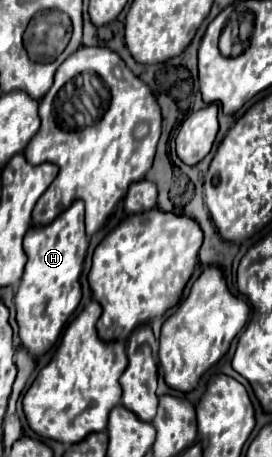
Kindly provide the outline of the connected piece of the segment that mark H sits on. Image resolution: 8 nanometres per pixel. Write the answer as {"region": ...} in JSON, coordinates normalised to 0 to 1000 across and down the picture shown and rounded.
{"region":[[[279,438],[176,495],[118,495],[88,516],[88,551],[103,560],[74,630],[59,639],[59,700],[81,757],[118,779],[169,775],[213,744],[235,709],[294,661],[294,600],[324,547],[309,508],[309,442]]]}

